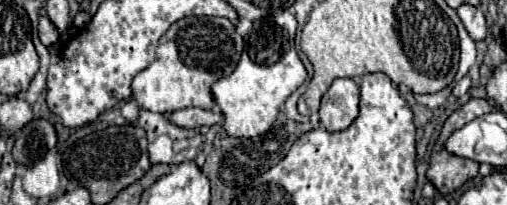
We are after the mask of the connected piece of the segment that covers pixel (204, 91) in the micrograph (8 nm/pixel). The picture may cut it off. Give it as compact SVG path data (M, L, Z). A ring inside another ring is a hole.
M191 16L177 20L159 40L155 60L141 70L131 84L133 98L149 112L171 114L189 106L203 110L213 108L211 84L229 76L243 52L243 38L227 18Z

